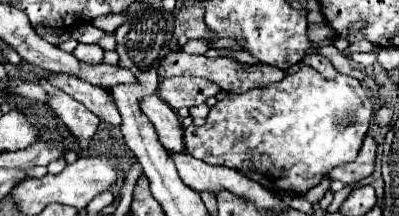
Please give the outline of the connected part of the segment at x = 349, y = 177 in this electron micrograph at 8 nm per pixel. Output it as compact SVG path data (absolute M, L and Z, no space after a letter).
M365 137L361 149L359 149L359 155L355 161L351 163L345 163L345 165L339 165L337 169L331 169L327 173L329 179L339 179L343 181L345 185L347 183L355 183L355 181L361 181L363 177L371 175L373 173L373 167L375 167L375 141L371 137Z

